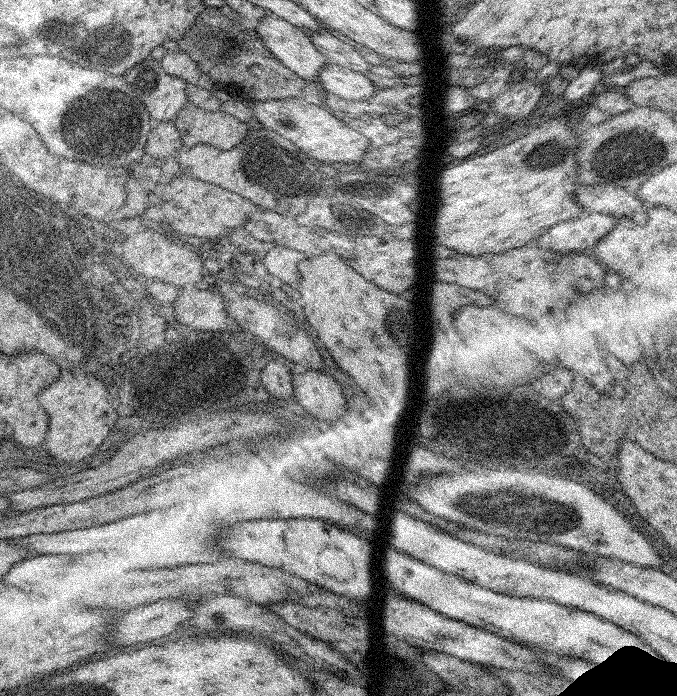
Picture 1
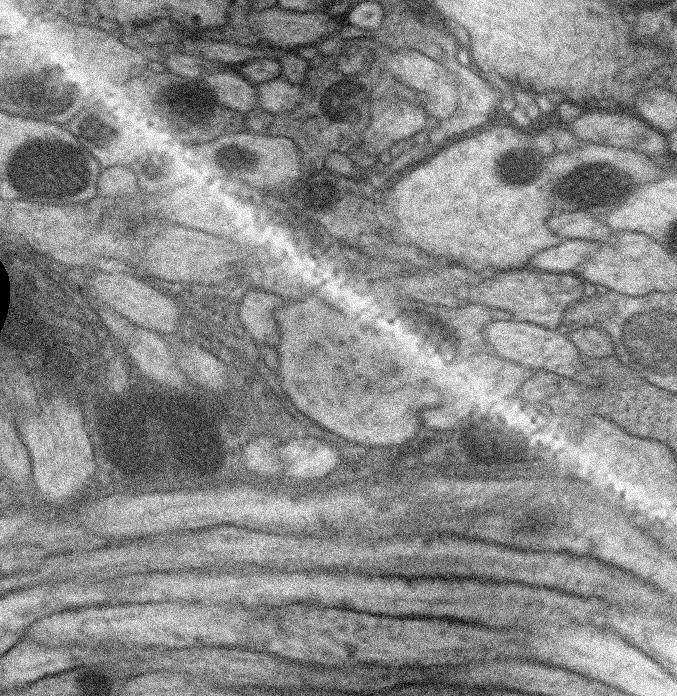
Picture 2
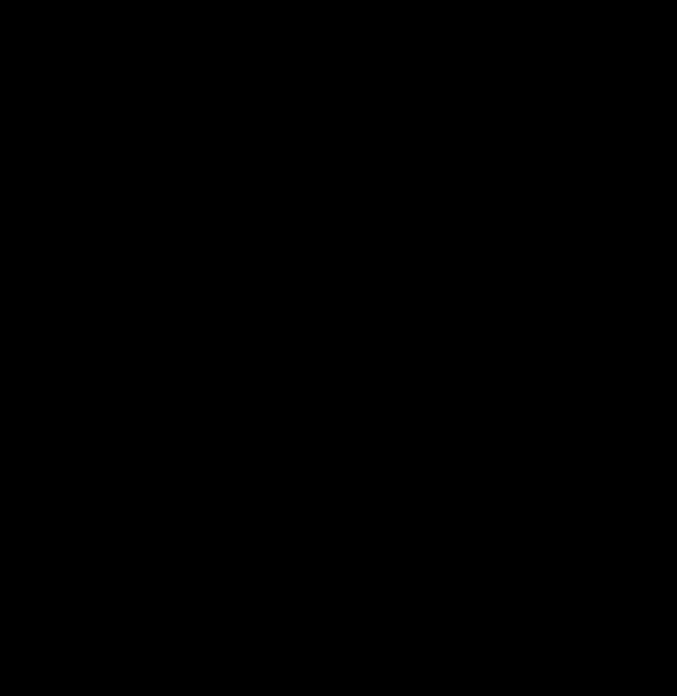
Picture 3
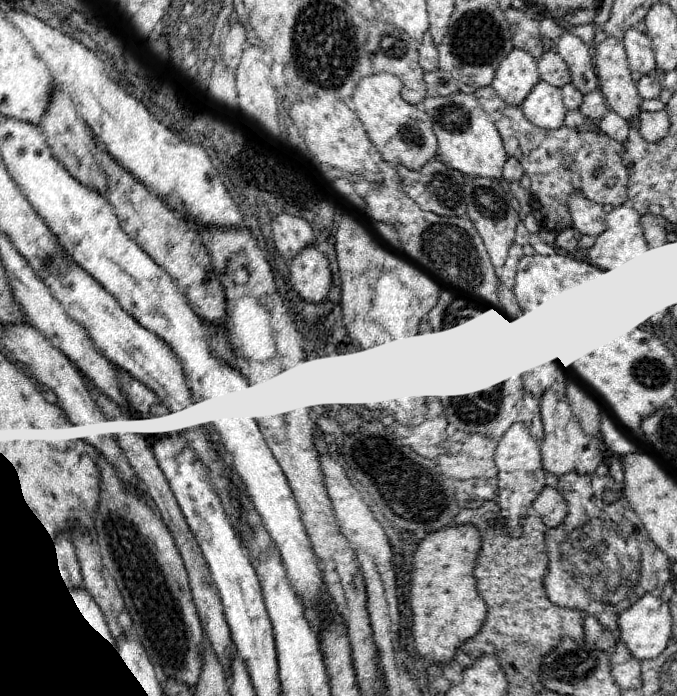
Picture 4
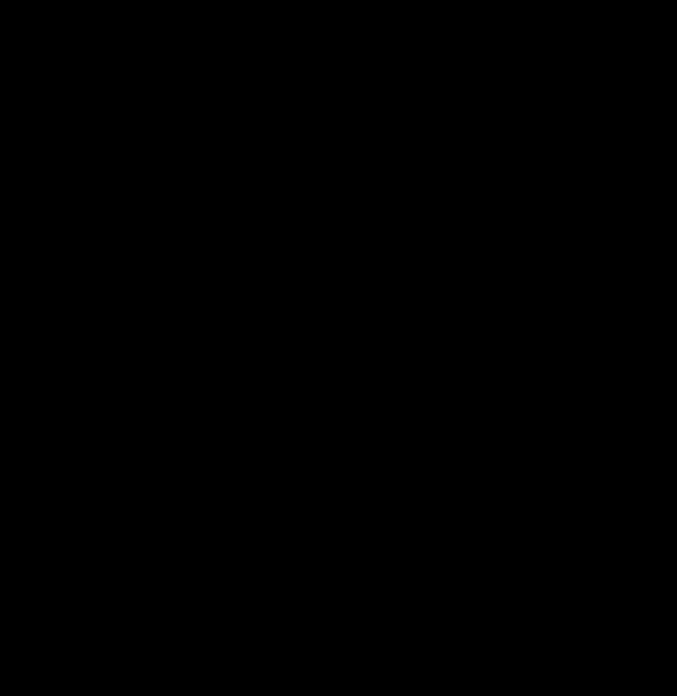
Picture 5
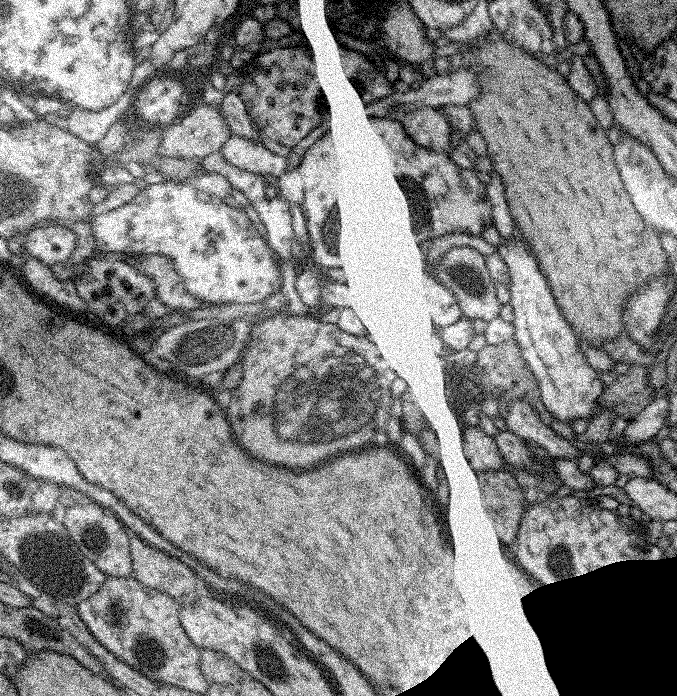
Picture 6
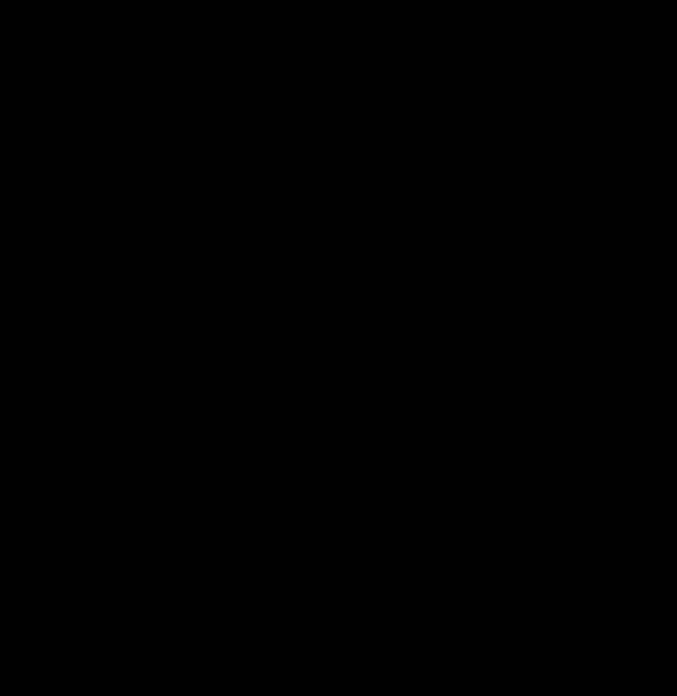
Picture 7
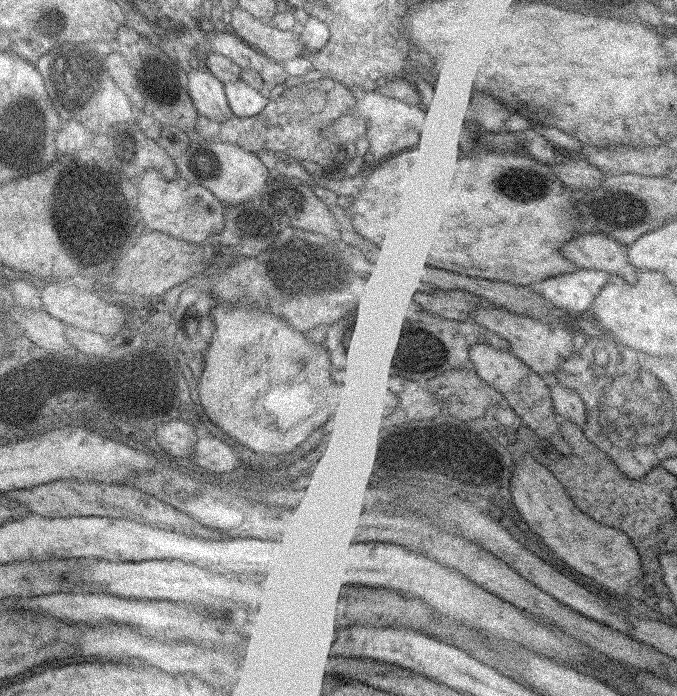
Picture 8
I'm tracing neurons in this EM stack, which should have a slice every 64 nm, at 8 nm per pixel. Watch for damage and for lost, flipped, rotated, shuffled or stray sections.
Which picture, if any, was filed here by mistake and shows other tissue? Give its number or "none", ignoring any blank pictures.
6

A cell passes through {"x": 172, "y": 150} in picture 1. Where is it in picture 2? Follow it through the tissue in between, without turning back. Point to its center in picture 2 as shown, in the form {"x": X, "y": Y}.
{"x": 118, "y": 181}

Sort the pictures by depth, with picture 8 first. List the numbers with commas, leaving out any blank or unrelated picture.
8, 4, 2, 1

